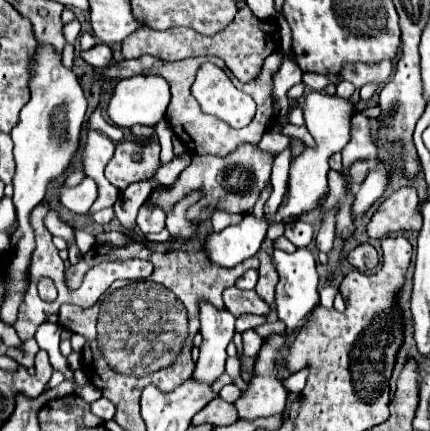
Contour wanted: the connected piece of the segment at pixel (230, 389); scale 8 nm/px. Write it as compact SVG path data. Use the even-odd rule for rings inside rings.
M233 384L224 386L219 393L220 398L232 404L240 397L240 395L241 390Z

